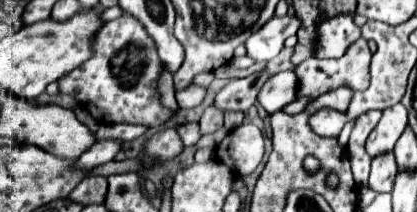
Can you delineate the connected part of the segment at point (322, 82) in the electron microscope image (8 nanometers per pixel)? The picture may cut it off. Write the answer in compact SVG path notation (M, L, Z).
M357 39L343 57L339 59L305 59L301 67L295 69L297 77L301 79L301 95L309 95L311 99L319 97L325 91L337 89L341 85L349 85L351 89L365 89L369 87L369 61L371 61L371 51L367 47L365 39Z

